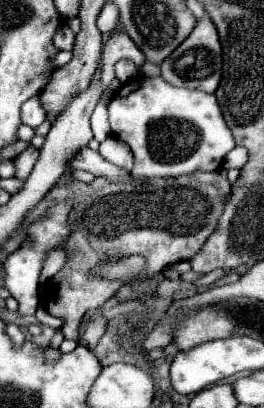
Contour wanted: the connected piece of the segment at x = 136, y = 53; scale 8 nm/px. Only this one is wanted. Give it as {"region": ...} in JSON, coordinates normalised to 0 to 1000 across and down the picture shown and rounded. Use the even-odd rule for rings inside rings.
{"region":[[[428,74],[413,98],[390,108],[390,235],[383,240],[398,240],[398,245],[420,240],[413,206],[428,196],[428,157],[458,142],[489,142],[519,162],[534,162],[549,147],[542,127],[496,103],[496,93],[473,78]]]}

